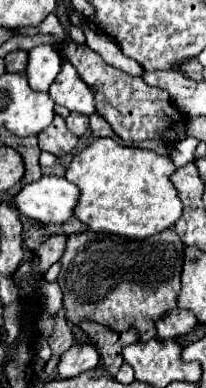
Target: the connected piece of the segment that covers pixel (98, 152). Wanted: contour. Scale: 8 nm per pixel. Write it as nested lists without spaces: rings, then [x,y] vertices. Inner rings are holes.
[[[97,138],[79,154],[73,156],[65,172],[65,178],[79,188],[79,200],[73,210],[73,216],[95,232],[111,232],[131,238],[147,238],[161,230],[167,230],[175,226],[175,222],[181,216],[181,200],[177,196],[175,186],[169,180],[173,172],[175,164],[169,160],[169,156],[159,156],[153,150],[129,148],[115,142],[113,138]]]

